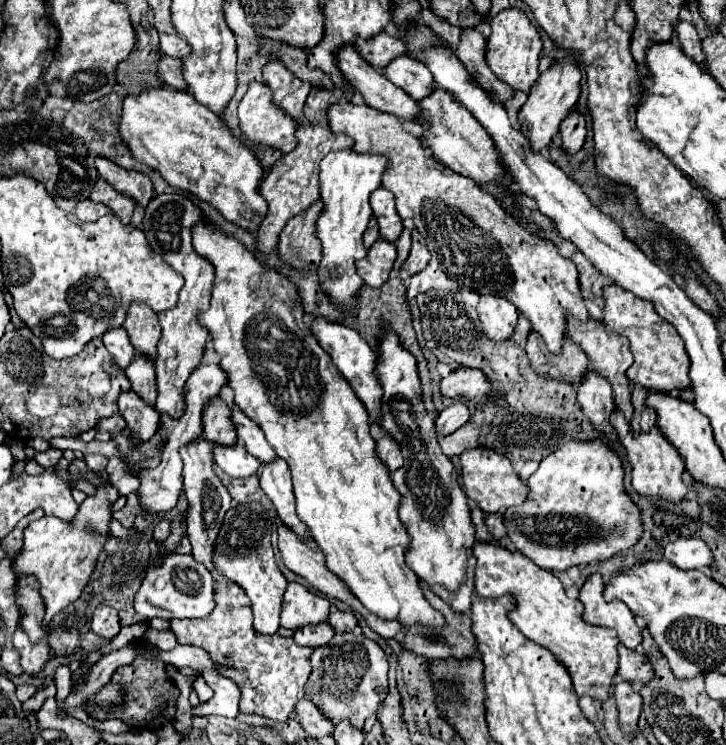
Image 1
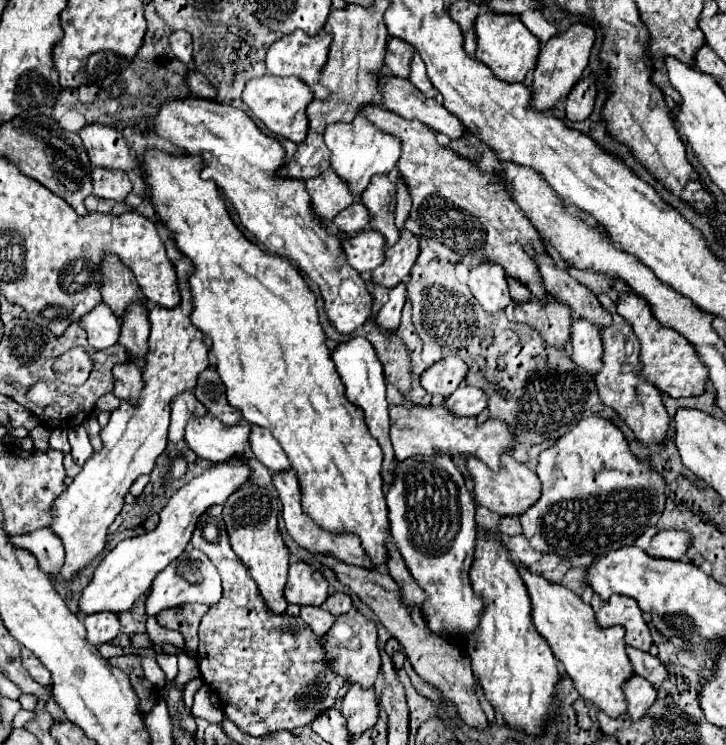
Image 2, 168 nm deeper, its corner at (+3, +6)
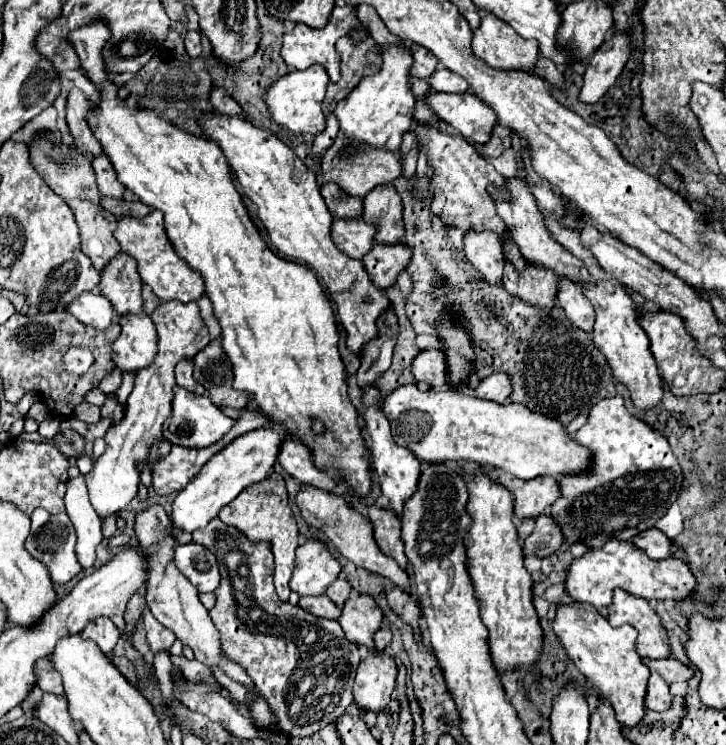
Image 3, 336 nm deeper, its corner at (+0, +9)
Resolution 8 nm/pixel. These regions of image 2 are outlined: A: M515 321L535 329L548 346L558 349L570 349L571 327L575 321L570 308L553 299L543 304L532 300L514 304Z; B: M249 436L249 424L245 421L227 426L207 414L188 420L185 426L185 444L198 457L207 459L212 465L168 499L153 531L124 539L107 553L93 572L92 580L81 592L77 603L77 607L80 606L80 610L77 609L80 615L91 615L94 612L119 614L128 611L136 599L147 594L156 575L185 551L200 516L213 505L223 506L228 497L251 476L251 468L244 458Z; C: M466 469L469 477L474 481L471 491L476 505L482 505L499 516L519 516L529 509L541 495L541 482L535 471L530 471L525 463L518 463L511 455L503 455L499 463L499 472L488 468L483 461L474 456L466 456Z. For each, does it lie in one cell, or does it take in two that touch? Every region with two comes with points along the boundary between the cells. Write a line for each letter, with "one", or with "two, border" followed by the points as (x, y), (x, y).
A: one
B: two, border (243, 457), (232, 457), (223, 462), (212, 464)
C: one

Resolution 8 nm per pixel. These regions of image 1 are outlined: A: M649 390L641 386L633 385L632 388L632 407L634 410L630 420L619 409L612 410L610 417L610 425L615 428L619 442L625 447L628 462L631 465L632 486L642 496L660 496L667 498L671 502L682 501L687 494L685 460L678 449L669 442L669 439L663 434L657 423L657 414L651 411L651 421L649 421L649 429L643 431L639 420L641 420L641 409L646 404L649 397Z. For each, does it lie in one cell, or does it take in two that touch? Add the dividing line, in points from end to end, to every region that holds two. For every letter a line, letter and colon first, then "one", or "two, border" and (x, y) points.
A: one

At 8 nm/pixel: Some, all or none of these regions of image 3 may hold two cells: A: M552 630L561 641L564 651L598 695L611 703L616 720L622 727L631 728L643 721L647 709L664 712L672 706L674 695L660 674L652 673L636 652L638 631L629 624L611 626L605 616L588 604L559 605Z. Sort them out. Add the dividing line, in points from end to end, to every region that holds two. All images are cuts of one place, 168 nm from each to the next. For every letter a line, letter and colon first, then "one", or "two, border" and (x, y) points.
A: two, border (651, 672), (644, 695), (644, 703), (647, 708)

